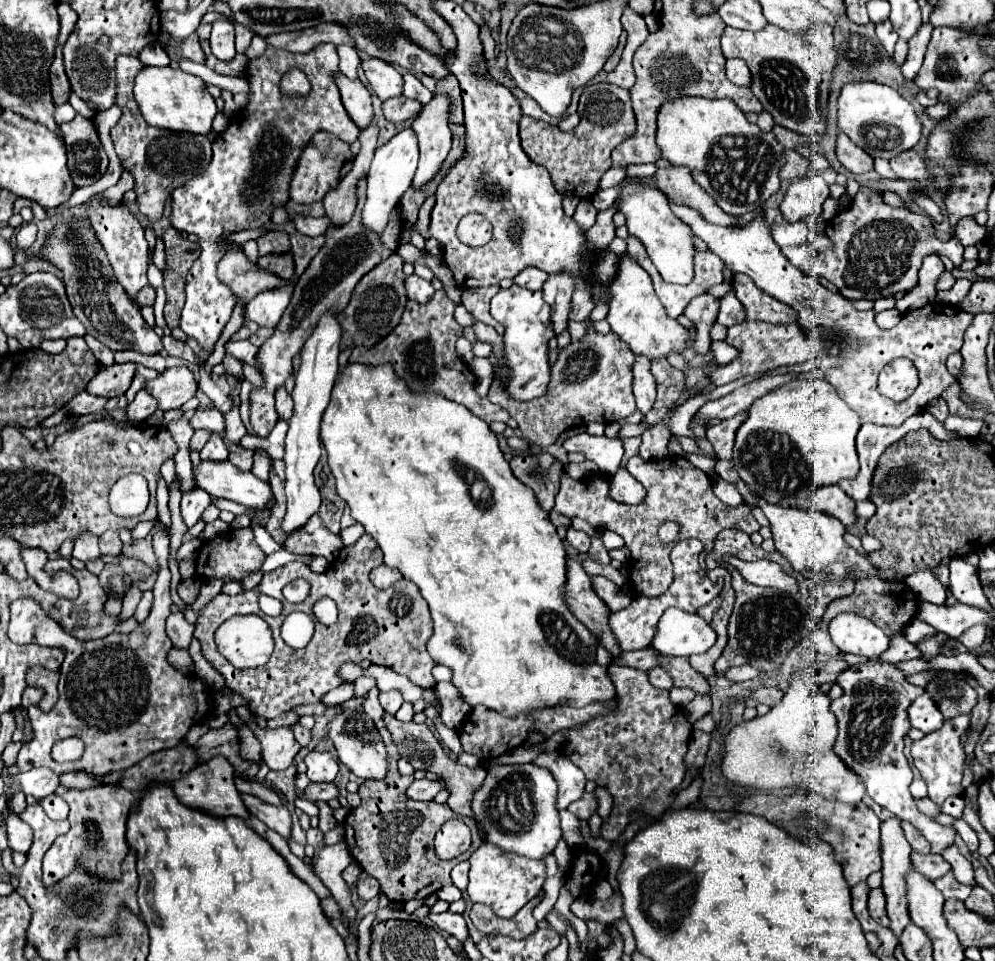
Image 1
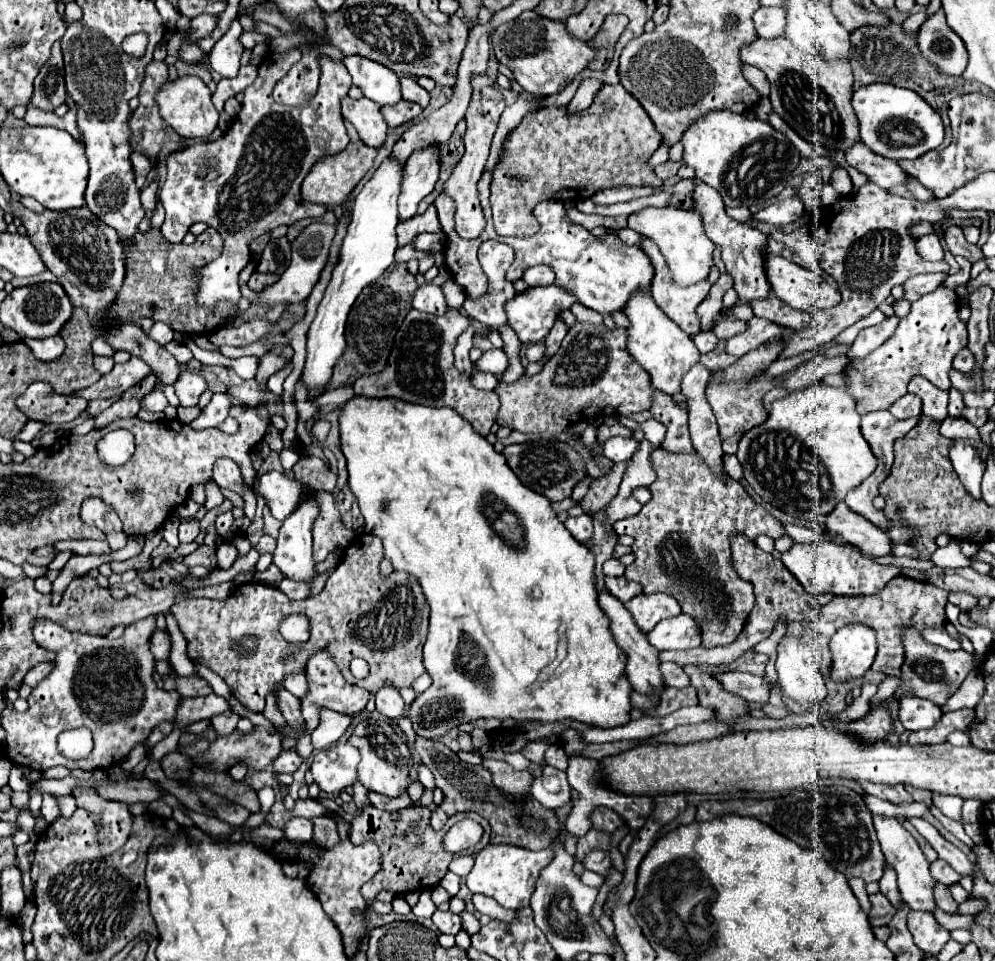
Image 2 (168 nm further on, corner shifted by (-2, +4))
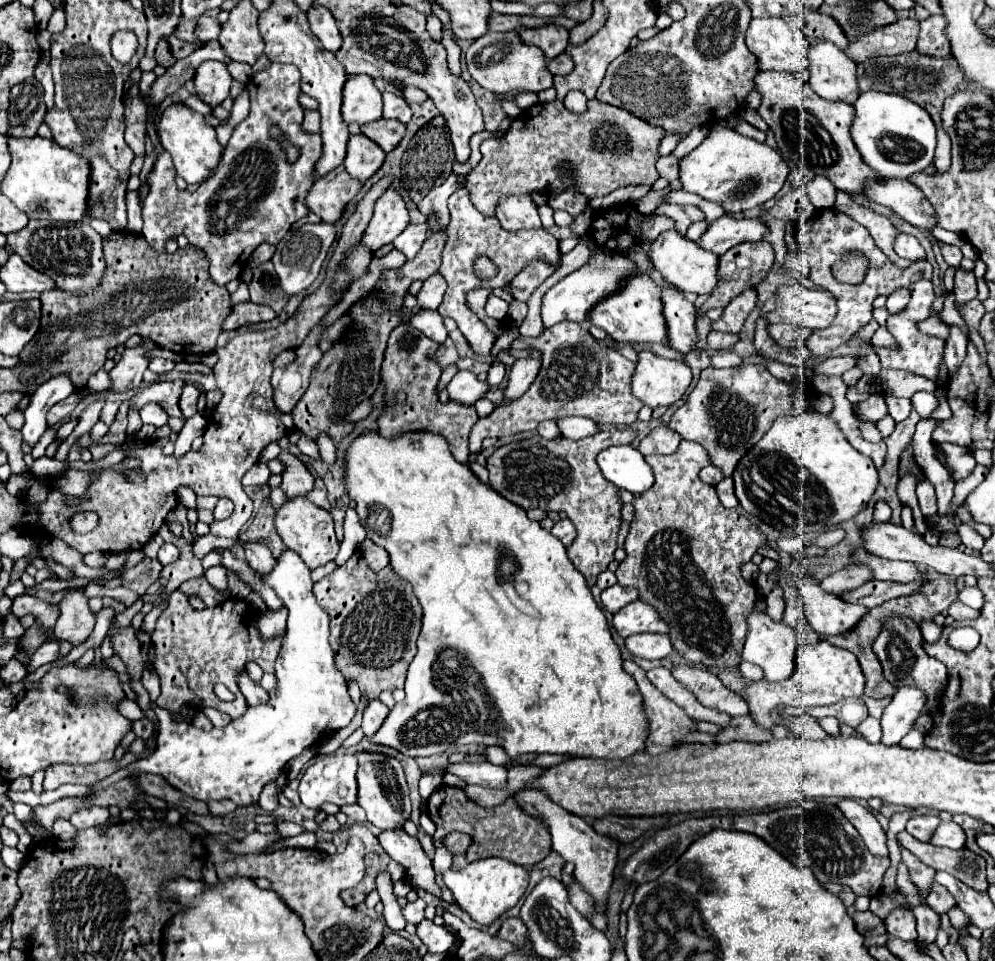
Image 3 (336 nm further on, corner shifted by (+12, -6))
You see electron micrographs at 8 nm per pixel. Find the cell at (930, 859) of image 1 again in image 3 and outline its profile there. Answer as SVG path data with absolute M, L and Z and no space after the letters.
M934 882L926 904L928 904L934 912L938 912L938 914L946 914L950 908L956 906L956 900L950 896L950 892L948 892L946 888L942 888L938 882Z

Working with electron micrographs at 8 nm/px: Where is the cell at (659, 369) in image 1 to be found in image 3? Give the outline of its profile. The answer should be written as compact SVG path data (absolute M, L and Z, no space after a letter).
M604 430L582 440L568 440L564 436L544 440L534 434L532 438L500 446L486 464L490 472L490 488L512 504L524 510L542 508L566 512L578 530L578 536L568 546L568 558L584 574L588 586L594 586L598 574L614 560L614 552L618 548L616 538L622 524L618 486L610 484L602 474L594 474L594 460L610 446L632 444L634 436L636 434L632 430Z

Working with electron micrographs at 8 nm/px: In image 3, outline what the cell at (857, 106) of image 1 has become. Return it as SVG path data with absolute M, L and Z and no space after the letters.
M864 92L854 104L856 120L852 138L862 158L884 178L910 178L926 170L934 160L936 126L930 114L916 102L886 92Z

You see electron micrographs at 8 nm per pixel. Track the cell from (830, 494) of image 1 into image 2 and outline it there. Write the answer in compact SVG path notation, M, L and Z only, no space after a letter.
M838 502L836 508L826 516L826 528L872 558L890 554L890 538L876 524L852 512L846 502Z

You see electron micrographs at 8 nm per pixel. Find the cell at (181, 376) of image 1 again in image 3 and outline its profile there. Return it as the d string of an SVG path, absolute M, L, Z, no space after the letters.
M184 384L184 390L182 390L182 396L180 396L180 408L182 408L182 414L186 418L194 416L198 410L196 410L196 402L198 402L198 396L200 396L200 390L194 386L194 384Z

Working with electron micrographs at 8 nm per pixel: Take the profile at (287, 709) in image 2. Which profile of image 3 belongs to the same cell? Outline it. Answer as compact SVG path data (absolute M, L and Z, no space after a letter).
M242 670L242 672L238 674L238 680L236 680L236 682L238 682L238 688L240 688L240 692L244 694L248 706L258 706L258 702L266 702L266 700L268 700L268 692L266 692L262 686L254 684L254 682L250 680L250 676L246 674L246 670Z

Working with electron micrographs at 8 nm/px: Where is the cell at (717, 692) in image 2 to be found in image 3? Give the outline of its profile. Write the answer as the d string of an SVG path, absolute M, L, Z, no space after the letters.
M738 716L732 718L730 726L724 728L720 734L714 736L716 742L720 744L728 744L732 740L742 740L742 742L754 742L754 744L762 744L762 742L770 742L774 738L772 732L766 732L764 728L758 728L750 716Z

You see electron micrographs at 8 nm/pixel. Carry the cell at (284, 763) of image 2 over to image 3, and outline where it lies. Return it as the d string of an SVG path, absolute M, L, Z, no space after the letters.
M274 782L274 784L266 784L266 788L262 790L262 796L260 796L258 806L260 806L264 812L274 812L274 810L278 808L278 790L276 790L276 782Z

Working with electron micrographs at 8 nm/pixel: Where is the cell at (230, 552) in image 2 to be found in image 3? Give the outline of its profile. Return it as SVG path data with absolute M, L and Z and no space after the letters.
M212 566L210 570L204 572L206 580L218 590L218 592L226 592L228 590L228 578L226 578L226 568L222 566Z

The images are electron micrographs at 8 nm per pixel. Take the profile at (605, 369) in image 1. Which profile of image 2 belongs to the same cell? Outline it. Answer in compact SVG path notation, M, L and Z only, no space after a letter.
M574 304L574 328L562 340L560 350L534 376L520 376L516 382L498 382L494 392L500 398L496 422L524 434L560 434L566 426L582 420L602 420L608 416L628 416L648 410L650 374L626 350L626 330L606 328L602 314Z

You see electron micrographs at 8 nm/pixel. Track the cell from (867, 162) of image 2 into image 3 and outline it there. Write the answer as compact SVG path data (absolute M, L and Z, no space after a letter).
M896 178L878 180L870 184L870 188L866 188L866 198L870 202L892 208L908 224L922 228L926 232L938 226L938 218L934 214L932 204L908 180L896 180Z

